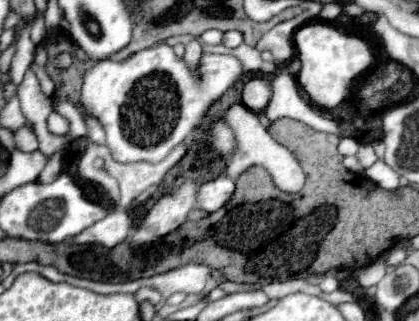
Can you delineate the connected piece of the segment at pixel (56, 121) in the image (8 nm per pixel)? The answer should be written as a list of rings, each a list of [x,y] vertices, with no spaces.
[[[53,112],[53,114],[49,116],[47,124],[49,124],[49,130],[51,130],[53,134],[59,134],[59,136],[65,136],[65,134],[69,132],[69,122],[67,122],[67,120],[63,118],[63,116],[59,116],[57,112]]]

